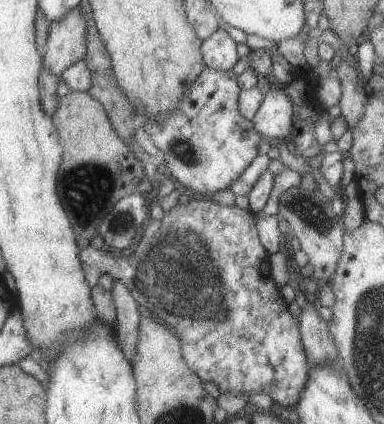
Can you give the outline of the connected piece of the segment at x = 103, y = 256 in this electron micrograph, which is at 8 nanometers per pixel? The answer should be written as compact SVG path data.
M193 196L186 206L177 205L164 213L162 221L150 219L139 242L137 249L131 256L115 257L113 251L95 248L93 246L80 250L79 257L82 263L82 270L85 272L85 280L89 287L97 286L99 278L103 273L109 273L116 281L122 281L139 306L146 307L154 317L165 323L181 340L182 354L187 365L193 370L199 379L205 382L214 383L223 394L269 394L274 401L283 408L295 407L301 399L301 392L308 382L311 364L308 362L302 337L300 325L297 318L289 312L289 305L280 292L280 287L272 276L272 269L269 261L269 254L261 243L254 214L251 211L234 206L223 206L207 197Z

